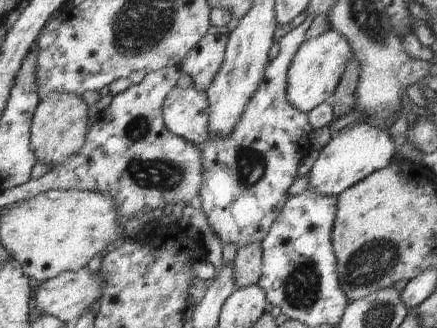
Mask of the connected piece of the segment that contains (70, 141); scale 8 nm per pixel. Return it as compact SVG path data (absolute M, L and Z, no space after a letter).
M55 93L39 101L31 123L31 149L37 162L50 170L68 161L82 149L88 132L90 102L72 93Z

